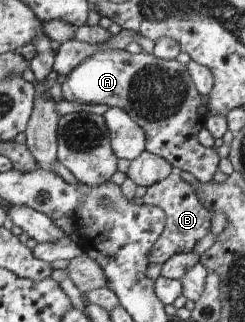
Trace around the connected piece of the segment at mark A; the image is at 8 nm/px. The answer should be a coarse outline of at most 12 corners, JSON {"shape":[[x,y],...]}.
{"shape":[[98,50],[61,85],[68,101],[123,109],[145,149],[214,182],[198,142],[207,98],[187,65]]}

